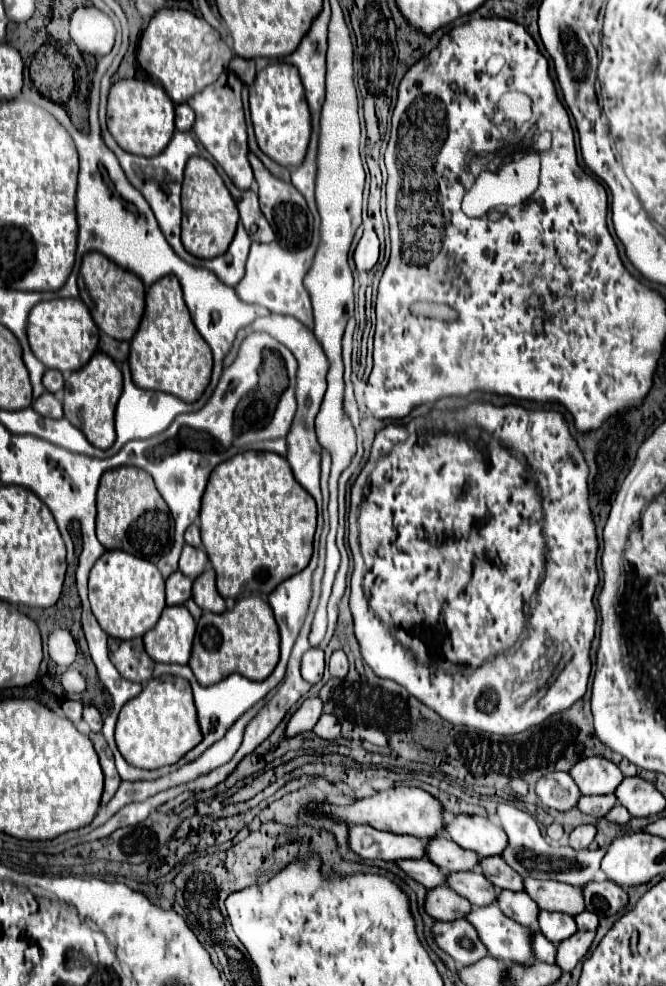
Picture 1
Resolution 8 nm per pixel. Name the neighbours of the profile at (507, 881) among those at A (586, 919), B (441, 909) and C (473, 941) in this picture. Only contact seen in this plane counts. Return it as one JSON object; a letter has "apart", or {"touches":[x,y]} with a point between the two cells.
{"A":"apart","B":"apart","C":"apart"}

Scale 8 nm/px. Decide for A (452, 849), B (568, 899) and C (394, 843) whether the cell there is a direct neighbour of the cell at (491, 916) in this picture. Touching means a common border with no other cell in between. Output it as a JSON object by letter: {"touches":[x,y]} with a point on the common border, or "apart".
{"A":"apart","B":"apart","C":"apart"}

